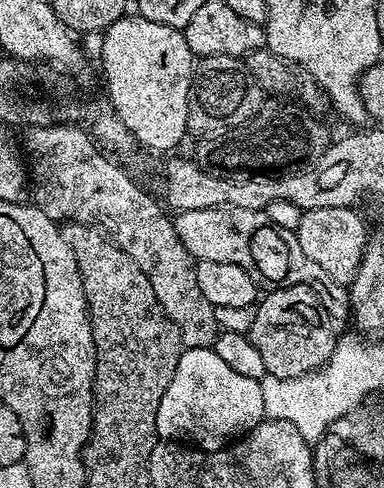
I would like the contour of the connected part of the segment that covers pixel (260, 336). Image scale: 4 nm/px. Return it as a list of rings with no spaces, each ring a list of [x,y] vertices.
[[[283,287],[277,291],[268,291],[265,296],[256,307],[250,338],[258,353],[262,353],[262,361],[266,361],[268,374],[283,379],[300,379],[303,375],[320,370],[334,353],[338,338],[338,331],[332,328],[334,320],[320,303],[320,298],[309,287]]]

